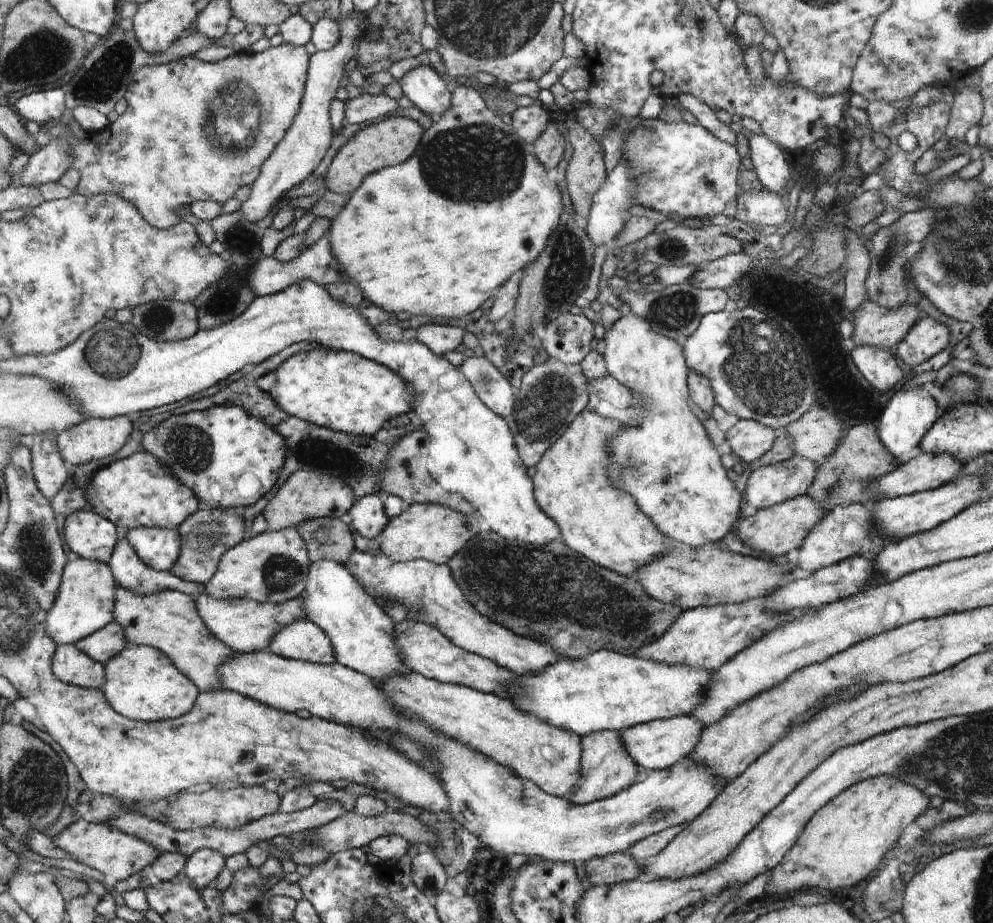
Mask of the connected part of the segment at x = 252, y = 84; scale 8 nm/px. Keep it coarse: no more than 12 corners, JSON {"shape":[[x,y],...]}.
{"shape":[[286,42],[136,72],[77,192],[169,229],[258,178],[305,89]]}

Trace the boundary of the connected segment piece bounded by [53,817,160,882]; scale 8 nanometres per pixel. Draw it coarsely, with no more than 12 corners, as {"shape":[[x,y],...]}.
{"shape":[[89,817],[53,839],[115,882],[160,854],[141,838]]}

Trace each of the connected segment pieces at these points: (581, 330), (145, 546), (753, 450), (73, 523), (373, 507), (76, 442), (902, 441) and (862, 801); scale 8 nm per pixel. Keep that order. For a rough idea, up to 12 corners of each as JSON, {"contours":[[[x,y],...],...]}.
{"contours":[[[570,312],[546,325],[543,357],[575,365],[590,352],[593,322]],[[138,527],[127,537],[146,564],[170,571],[177,529]],[[740,419],[725,434],[744,466],[771,450],[778,430]],[[92,509],[71,513],[72,551],[111,562],[119,525]],[[383,497],[358,499],[345,517],[352,532],[379,538],[390,519]],[[92,417],[59,436],[66,462],[118,455],[134,424]],[[922,385],[898,391],[877,432],[898,463],[944,410]],[[899,778],[856,783],[815,812],[764,894],[872,877],[923,815]]]}

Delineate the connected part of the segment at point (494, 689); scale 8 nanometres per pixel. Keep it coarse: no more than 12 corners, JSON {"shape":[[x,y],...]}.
{"shape":[[428,622],[395,624],[410,670],[503,699],[517,675]]}

